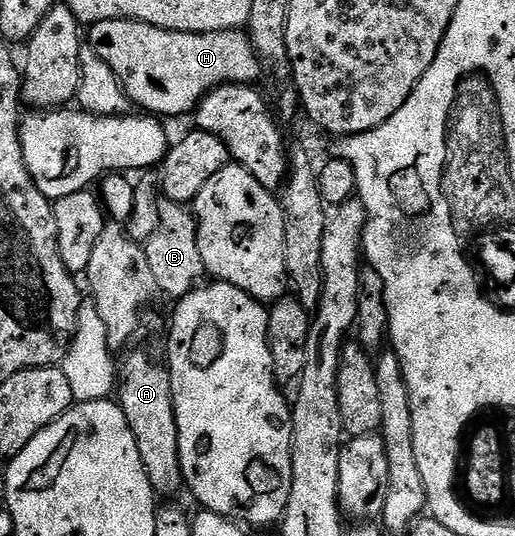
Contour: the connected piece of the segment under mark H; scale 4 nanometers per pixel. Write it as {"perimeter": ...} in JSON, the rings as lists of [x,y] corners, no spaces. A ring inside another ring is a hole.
{"perimeter":[[[113,18],[95,22],[88,30],[88,46],[112,68],[118,81],[126,89],[127,97],[136,105],[144,106],[151,115],[186,114],[197,111],[203,98],[227,84],[254,84],[264,74],[264,66],[254,49],[249,33],[242,30],[225,30],[207,34],[189,34],[156,28],[152,24],[133,22],[127,18]]]}

